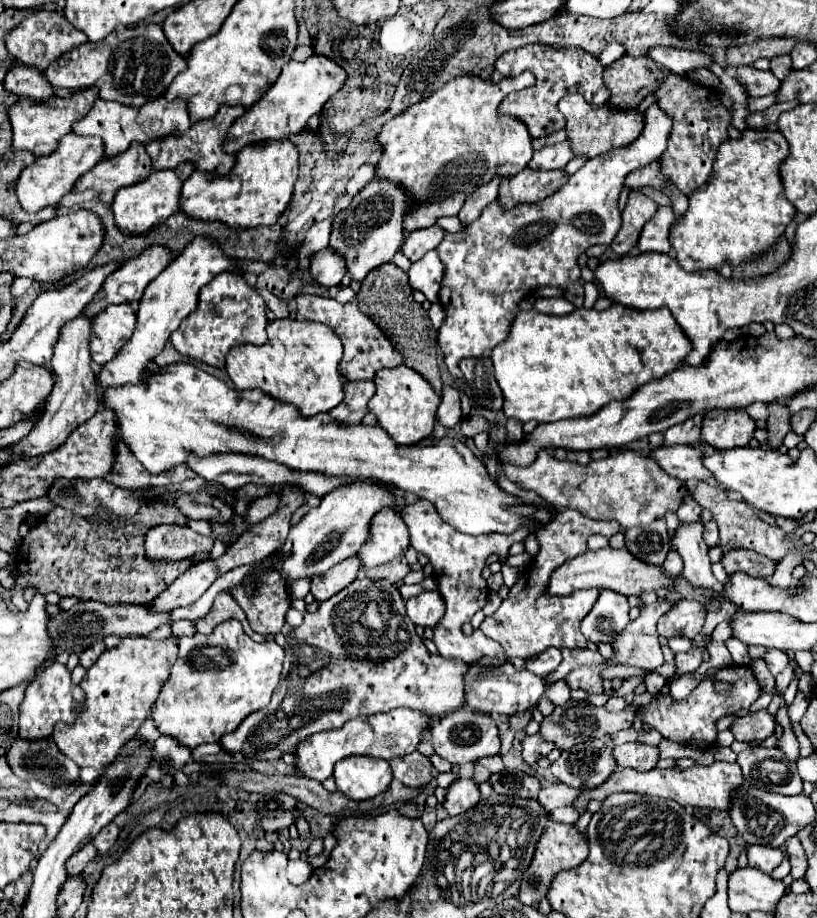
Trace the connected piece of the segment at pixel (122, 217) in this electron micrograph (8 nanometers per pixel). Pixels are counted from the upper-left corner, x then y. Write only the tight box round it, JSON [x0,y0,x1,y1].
[113,163,195,235]

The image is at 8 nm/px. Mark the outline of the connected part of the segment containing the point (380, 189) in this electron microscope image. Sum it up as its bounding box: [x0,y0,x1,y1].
[329,179,409,281]

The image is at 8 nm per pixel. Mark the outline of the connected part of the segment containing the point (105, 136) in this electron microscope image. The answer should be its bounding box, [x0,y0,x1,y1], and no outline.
[73,95,191,157]

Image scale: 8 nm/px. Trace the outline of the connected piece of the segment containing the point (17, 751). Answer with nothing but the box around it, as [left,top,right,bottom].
[7,739,79,787]

